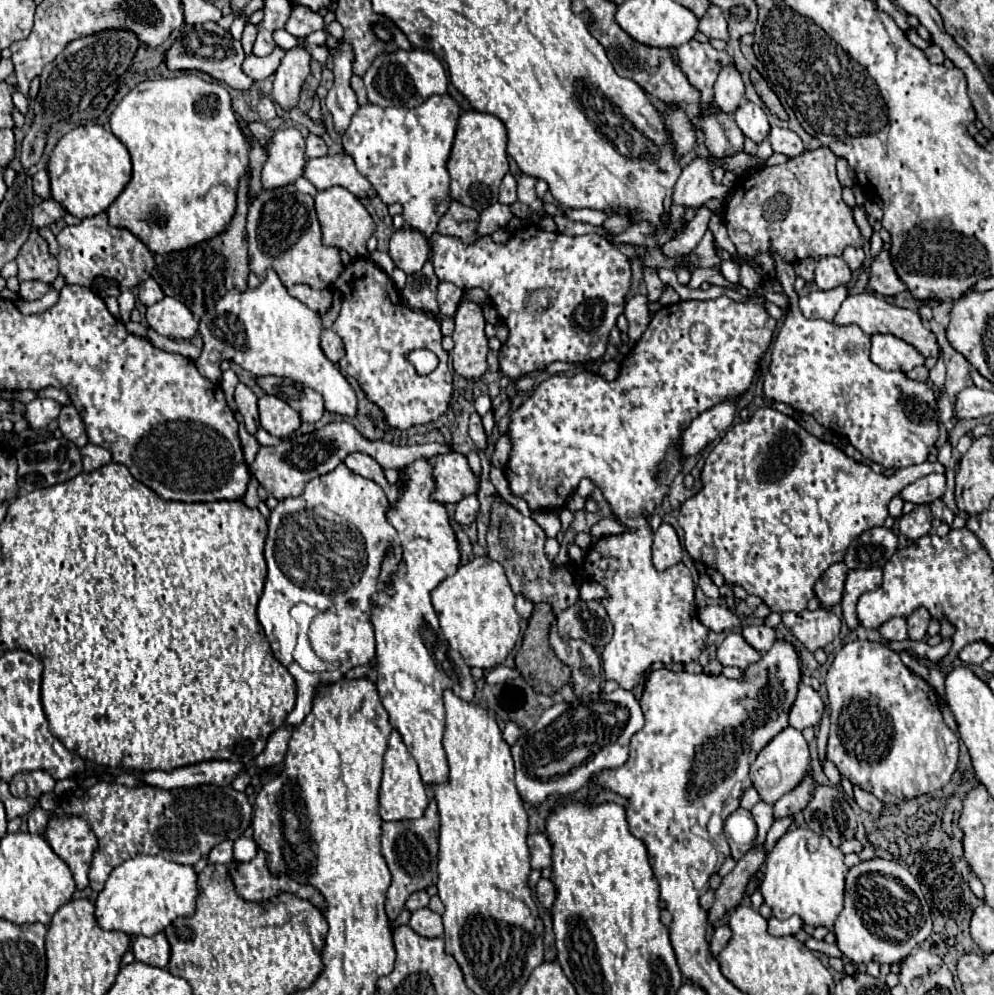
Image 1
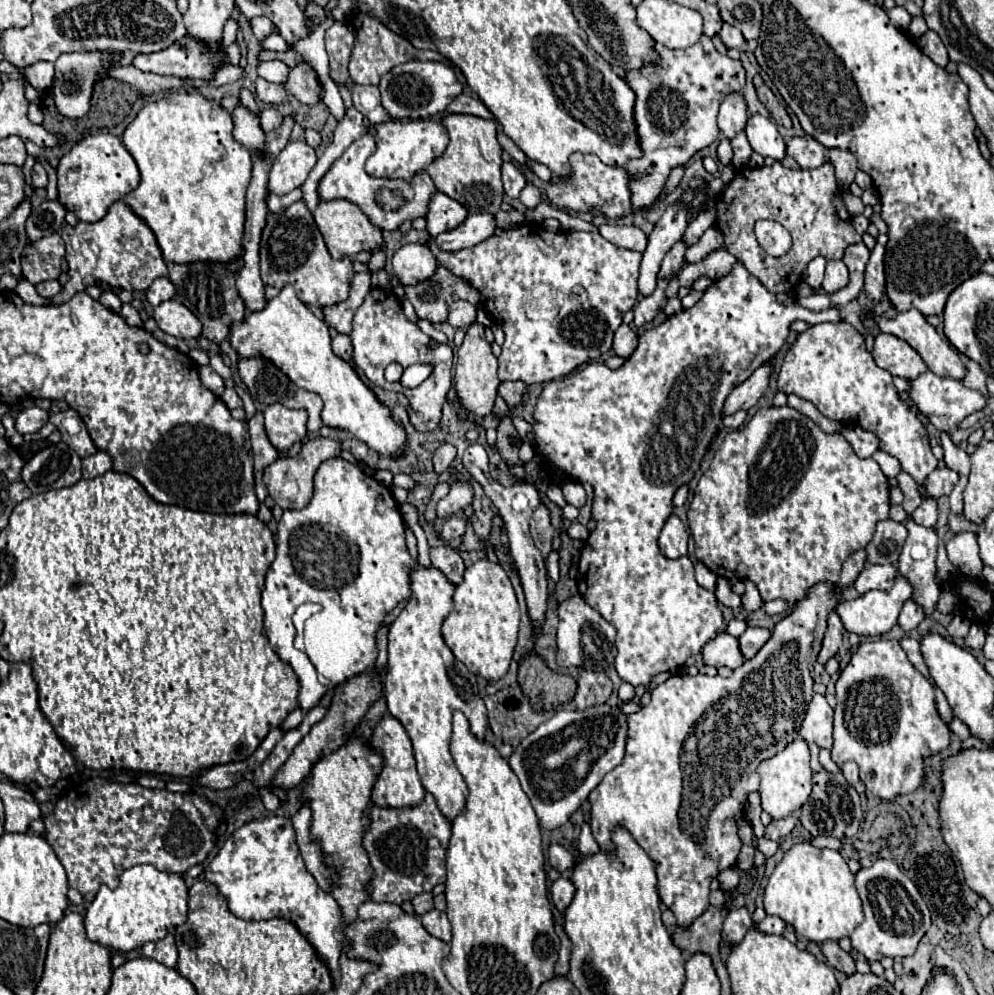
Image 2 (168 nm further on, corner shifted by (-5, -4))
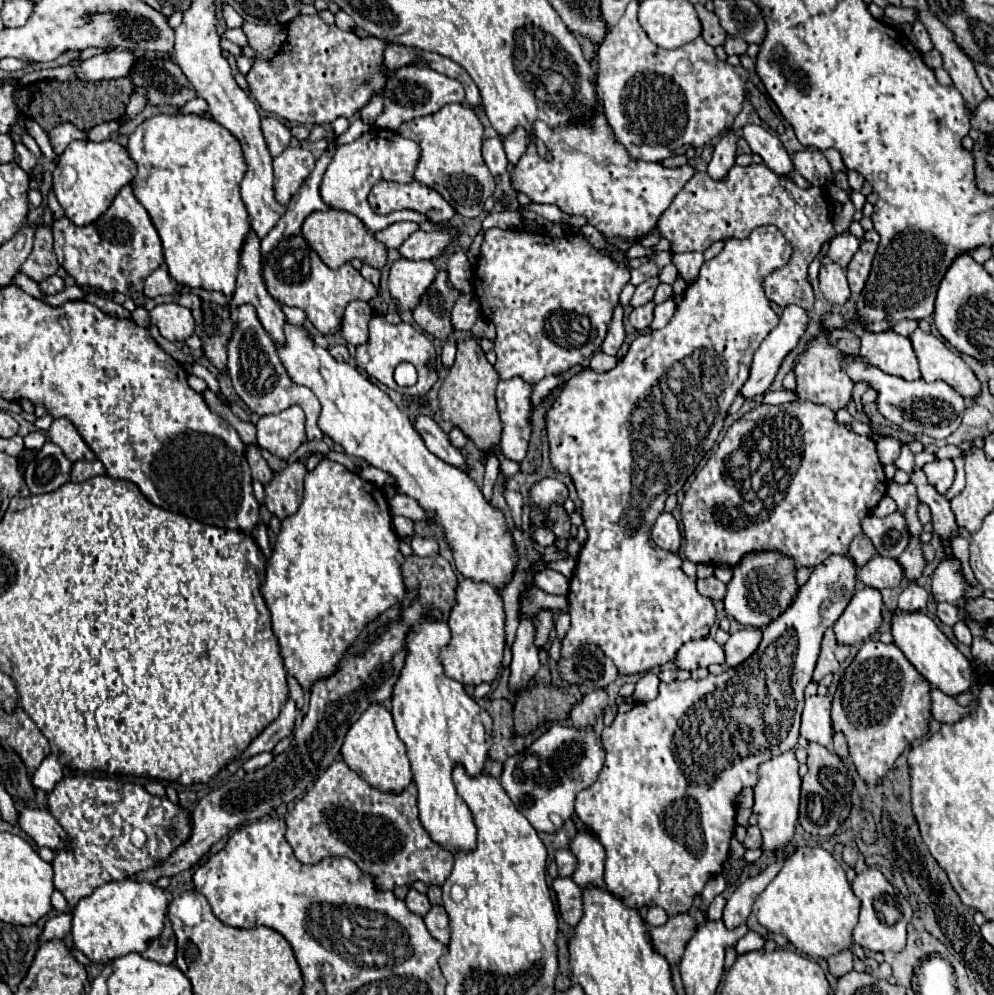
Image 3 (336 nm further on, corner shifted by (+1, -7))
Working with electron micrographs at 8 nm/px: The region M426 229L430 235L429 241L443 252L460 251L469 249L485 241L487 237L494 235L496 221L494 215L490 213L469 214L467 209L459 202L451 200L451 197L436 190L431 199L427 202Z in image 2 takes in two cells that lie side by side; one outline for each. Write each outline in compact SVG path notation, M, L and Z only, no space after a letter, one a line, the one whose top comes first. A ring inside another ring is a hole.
M436 190L427 202L426 229L430 236L435 237L455 226L461 225L469 212L459 202L451 200L451 197Z
M490 213L469 214L461 225L435 237L430 236L429 241L443 252L469 249L494 235L495 223L495 217Z

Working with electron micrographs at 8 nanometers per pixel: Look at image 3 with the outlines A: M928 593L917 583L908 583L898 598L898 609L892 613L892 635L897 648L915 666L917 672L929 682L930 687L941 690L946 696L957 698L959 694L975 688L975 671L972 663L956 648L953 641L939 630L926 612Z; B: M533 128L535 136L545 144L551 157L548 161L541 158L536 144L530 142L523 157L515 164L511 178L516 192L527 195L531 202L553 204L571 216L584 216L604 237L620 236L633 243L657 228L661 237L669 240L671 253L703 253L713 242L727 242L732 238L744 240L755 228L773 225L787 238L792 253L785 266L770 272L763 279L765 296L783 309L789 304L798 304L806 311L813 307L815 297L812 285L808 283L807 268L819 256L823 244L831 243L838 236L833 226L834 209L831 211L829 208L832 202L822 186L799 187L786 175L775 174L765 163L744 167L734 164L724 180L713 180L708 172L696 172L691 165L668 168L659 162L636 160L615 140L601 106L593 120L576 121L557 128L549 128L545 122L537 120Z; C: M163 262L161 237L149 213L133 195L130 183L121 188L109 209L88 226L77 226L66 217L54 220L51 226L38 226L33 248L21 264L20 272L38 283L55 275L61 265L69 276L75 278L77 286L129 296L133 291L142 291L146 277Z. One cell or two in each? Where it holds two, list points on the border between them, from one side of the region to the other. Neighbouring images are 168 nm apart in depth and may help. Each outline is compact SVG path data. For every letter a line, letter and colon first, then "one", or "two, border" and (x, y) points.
A: two, border (898, 609), (902, 611), (923, 610), (925, 612)
B: two, border (695, 171), (662, 212), (658, 218), (657, 227)
C: two, border (51, 226), (53, 250), (59, 265)

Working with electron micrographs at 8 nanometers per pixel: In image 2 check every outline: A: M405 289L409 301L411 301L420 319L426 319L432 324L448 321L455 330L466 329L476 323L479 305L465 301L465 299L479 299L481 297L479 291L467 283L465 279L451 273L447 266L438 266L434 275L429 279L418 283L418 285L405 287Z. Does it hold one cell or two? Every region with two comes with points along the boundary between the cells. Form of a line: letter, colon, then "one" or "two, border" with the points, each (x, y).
A: two, border (464, 300), (456, 300), (449, 307), (448, 320)

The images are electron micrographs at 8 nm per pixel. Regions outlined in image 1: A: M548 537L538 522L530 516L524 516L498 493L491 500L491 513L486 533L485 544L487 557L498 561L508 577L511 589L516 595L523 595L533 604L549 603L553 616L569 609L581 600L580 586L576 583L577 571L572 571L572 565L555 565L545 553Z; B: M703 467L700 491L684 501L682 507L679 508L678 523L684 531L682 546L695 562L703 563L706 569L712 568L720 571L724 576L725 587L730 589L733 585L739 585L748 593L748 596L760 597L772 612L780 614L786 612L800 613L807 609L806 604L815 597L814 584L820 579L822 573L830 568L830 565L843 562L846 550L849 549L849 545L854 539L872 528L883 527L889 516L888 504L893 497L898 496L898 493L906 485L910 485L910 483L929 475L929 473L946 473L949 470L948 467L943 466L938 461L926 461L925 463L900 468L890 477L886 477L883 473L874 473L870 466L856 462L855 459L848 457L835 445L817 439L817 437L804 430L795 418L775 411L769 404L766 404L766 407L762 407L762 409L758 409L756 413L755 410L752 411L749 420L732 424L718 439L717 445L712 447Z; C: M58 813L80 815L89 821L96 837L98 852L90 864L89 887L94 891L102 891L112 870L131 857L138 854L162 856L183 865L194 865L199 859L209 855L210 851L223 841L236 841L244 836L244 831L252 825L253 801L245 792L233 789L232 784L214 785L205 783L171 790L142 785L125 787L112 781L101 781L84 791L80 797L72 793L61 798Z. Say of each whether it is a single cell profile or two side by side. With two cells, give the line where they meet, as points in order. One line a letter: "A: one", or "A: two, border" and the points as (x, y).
A: one
B: one
C: one

